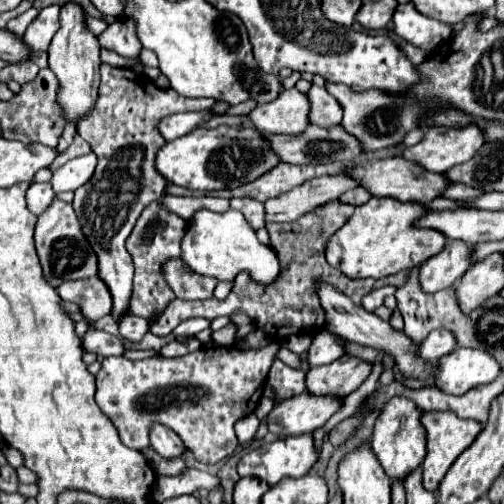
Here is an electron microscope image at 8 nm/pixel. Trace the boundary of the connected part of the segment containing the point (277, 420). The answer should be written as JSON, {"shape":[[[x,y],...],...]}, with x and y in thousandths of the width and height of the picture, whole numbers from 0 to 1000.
{"shape":[[[613,776],[565,792],[546,804],[530,823],[534,855],[558,867],[569,863],[601,863],[641,847],[673,812],[681,808],[681,792],[661,792],[649,784],[613,784]]]}

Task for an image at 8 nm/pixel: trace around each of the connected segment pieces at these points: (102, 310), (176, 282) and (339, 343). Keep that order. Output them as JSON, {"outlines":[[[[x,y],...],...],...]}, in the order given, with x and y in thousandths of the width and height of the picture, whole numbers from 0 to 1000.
{"outlines":[[[[196,550],[129,558],[113,569],[113,581],[125,597],[153,601],[161,609],[161,621],[181,641],[188,641],[204,625],[220,621],[224,593],[216,593],[216,573],[208,569],[208,562],[200,562]]],[[[341,512],[321,528],[323,546],[339,577],[347,577],[351,593],[415,593],[423,589],[423,573],[431,554],[391,546],[355,512]]],[[[637,653],[633,661],[625,661],[621,681],[613,688],[613,724],[629,728],[673,712],[685,700],[685,685],[688,685],[688,673],[677,673],[673,665],[661,665],[657,657]]]]}

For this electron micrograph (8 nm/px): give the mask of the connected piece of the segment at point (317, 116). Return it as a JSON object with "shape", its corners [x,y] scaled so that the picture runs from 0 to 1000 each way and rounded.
{"shape":[[[621,169],[609,192],[617,200],[617,228],[613,228],[617,244],[657,252],[677,240],[677,204],[669,204],[669,196],[661,196],[661,188],[653,188],[641,173]]]}

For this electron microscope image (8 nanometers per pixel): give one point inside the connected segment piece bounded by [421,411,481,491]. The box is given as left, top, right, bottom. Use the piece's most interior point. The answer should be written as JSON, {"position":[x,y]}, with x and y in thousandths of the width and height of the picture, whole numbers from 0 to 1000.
{"position":[889,865]}

